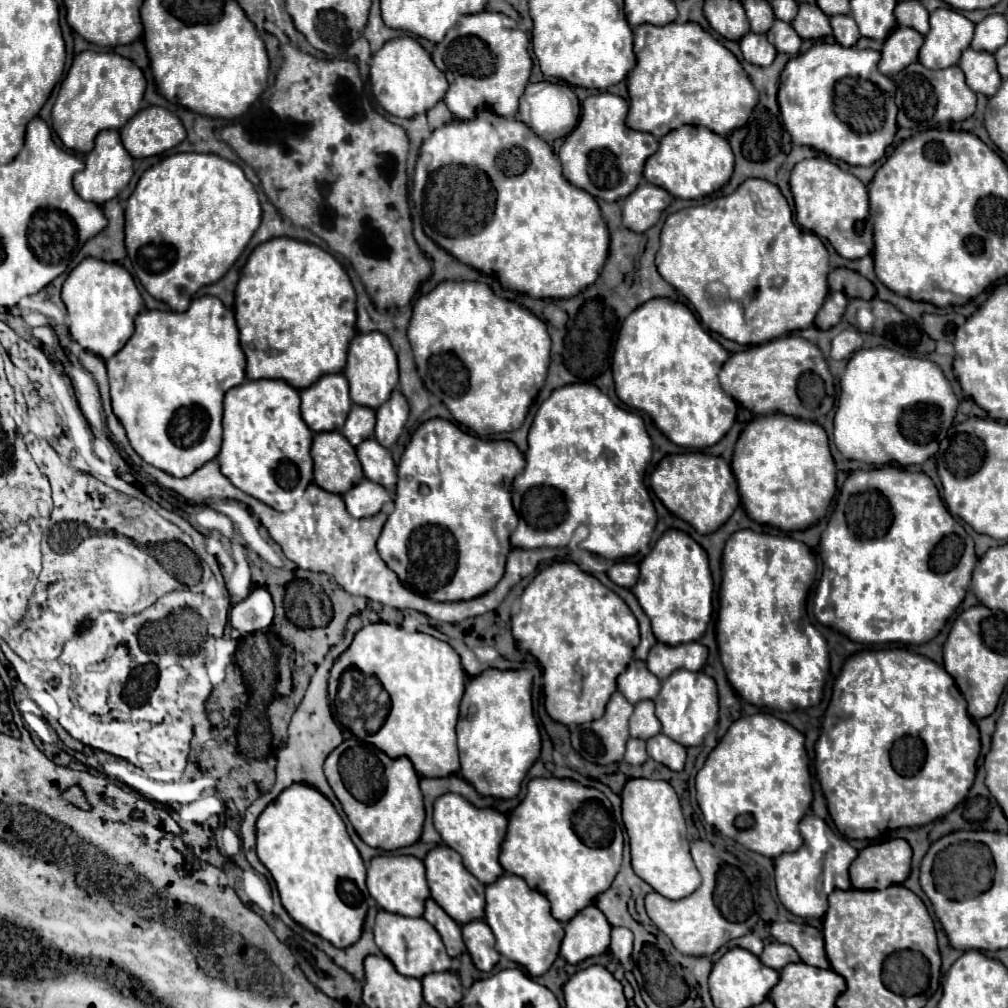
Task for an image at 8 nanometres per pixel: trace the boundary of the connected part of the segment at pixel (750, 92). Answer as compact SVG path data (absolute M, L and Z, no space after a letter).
M668 23L664 27L640 25L634 29L634 55L636 65L626 80L630 104L626 127L632 127L636 131L648 131L656 139L682 125L704 125L716 135L728 135L734 129L740 129L756 107L758 91L750 83L740 61L698 23Z

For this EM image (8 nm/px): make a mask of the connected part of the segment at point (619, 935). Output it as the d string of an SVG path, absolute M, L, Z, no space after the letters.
M614 927L610 951L612 957L616 957L624 965L632 955L632 931L628 931L626 927Z

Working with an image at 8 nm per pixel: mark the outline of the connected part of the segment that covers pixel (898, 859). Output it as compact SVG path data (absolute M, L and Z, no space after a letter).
M890 839L868 845L850 865L850 881L854 889L886 889L900 885L910 875L912 849L904 839Z

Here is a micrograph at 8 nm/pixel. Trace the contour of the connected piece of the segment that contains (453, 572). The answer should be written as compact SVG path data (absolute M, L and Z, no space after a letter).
M430 419L430 421L422 423L416 429L416 433L412 435L412 441L404 449L402 459L398 463L398 489L396 489L394 511L388 515L388 521L386 521L386 525L382 529L382 535L378 539L380 557L398 575L398 579L404 585L408 585L412 589L418 589L416 593L420 593L424 597L430 597L432 601L468 601L468 599L474 599L474 597L480 597L480 595L488 593L492 587L496 587L496 583L504 575L506 557L510 553L510 533L516 529L516 523L518 523L514 507L512 507L512 497L510 497L512 479L522 469L524 469L524 455L518 451L518 447L512 441L484 441L476 435L470 435L468 431L460 429L458 425L454 425L452 421L446 421L446 419Z

